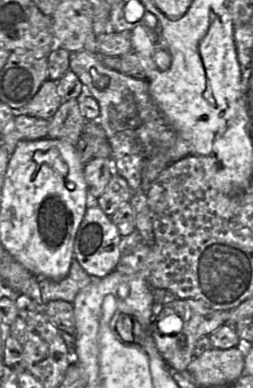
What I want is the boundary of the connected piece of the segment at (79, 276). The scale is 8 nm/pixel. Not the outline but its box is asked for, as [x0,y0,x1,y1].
[38,257,92,305]

